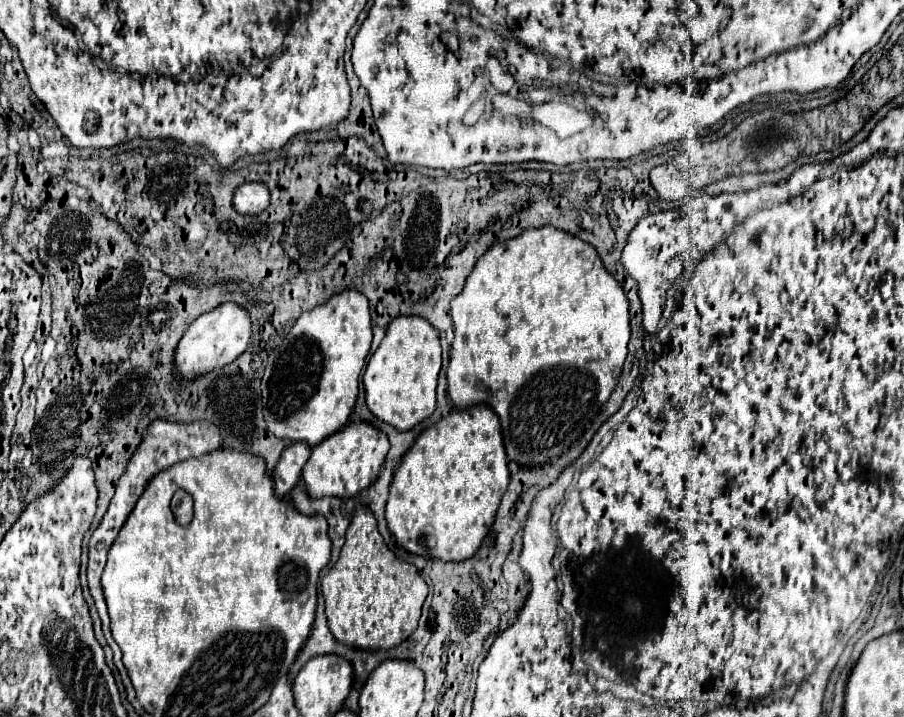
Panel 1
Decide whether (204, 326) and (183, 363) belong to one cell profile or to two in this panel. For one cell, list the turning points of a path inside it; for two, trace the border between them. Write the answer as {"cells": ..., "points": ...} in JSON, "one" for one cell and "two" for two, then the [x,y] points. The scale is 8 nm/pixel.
{"cells":"one","points":[[191,359]]}

